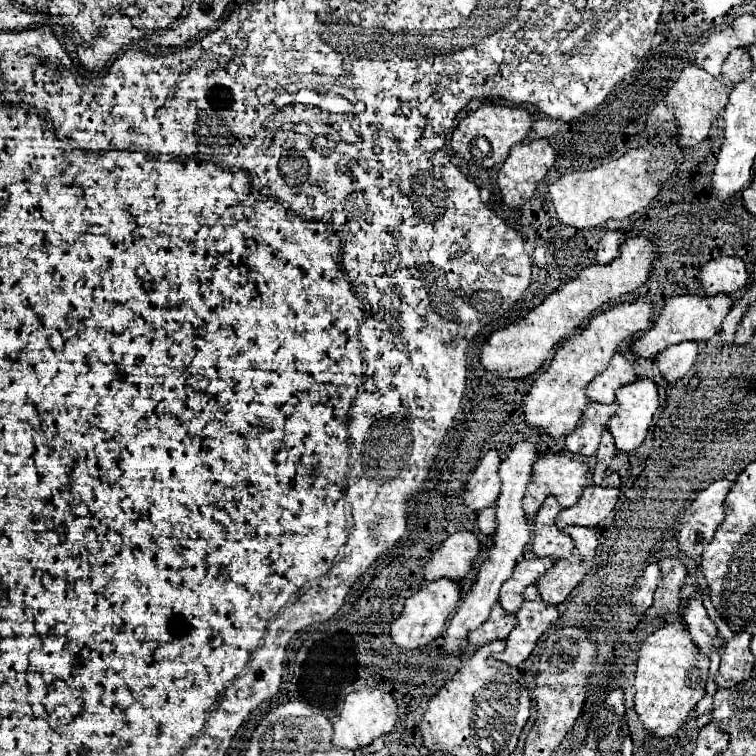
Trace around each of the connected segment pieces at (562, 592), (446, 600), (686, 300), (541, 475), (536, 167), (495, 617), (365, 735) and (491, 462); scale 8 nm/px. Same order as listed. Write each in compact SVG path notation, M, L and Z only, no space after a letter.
M572 526L564 532L574 542L572 556L566 560L556 560L554 566L536 582L542 600L550 606L562 604L576 584L590 572L598 546L598 532L592 528Z
M434 580L430 584L422 584L418 592L414 592L410 598L406 598L404 610L400 612L400 616L396 620L404 620L404 626L400 624L398 628L390 626L390 636L396 642L396 646L400 648L408 648L408 650L416 650L420 646L430 644L434 638L438 638L444 630L444 624L450 616L450 612L458 606L460 602L460 588L458 582L452 580Z
M674 294L666 300L662 314L656 318L656 322L652 324L652 328L648 332L644 332L644 336L636 338L630 344L630 350L634 356L638 358L652 358L658 352L662 352L664 348L684 342L684 340L710 340L722 326L722 320L726 318L726 314L732 308L732 300L726 294L718 294L718 296L696 296L696 294Z
M550 454L550 456L540 456L534 464L534 472L532 472L532 480L528 484L528 490L526 490L526 496L524 496L524 512L528 516L534 516L542 502L546 500L546 496L556 496L558 504L562 508L570 508L578 502L584 486L586 486L586 480L588 480L588 466L584 462L578 462L578 460L572 460L572 458L566 458L562 454Z
M544 138L512 146L510 156L498 172L502 200L512 208L524 206L532 198L538 182L552 168L554 160L556 152Z
M496 604L490 612L490 618L474 632L468 634L468 642L476 648L490 644L494 640L506 640L512 628L516 626L516 616L504 616L504 610L500 604Z
M360 688L356 692L350 692L344 700L344 708L340 712L340 716L334 720L334 734L332 734L332 744L338 748L348 748L348 750L356 750L362 746L372 744L372 740L376 740L378 736L390 734L394 730L394 722L396 722L398 714L396 714L396 702L392 700L390 694L378 690L378 688Z
M498 450L488 452L484 460L476 466L476 472L472 472L472 480L468 480L468 488L464 488L464 506L468 506L476 516L480 510L494 506L498 492L500 492L500 476L498 476L498 466L500 466L500 454Z

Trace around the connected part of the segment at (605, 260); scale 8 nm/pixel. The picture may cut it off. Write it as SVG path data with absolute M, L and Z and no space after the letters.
M606 232L604 238L598 242L598 248L596 248L596 262L598 264L610 264L612 260L616 260L618 256L618 250L620 248L620 238L616 232Z

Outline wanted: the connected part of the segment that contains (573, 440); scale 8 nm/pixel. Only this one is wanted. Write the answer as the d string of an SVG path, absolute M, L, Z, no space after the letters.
M592 402L584 408L584 414L580 418L580 424L572 434L566 436L566 450L580 454L580 456L594 456L600 444L600 434L606 426L606 422L616 412L616 404L598 404Z

